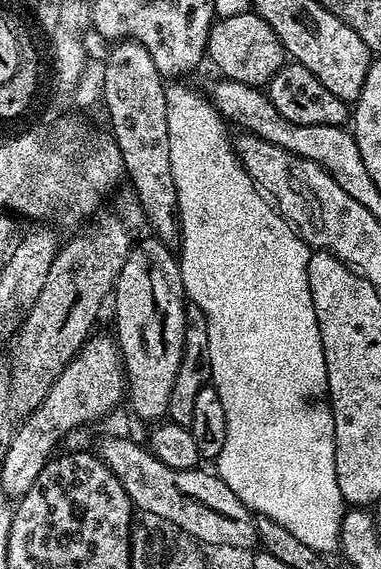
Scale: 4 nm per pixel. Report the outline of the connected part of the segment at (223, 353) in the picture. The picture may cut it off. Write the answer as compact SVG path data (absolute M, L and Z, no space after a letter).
M173 87L166 88L166 100L168 101L168 157L172 157L172 181L176 181L176 201L178 202L178 224L182 230L182 246L178 255L178 268L182 274L182 284L186 290L186 297L189 302L195 303L204 313L204 321L208 325L208 353L210 354L210 378L212 385L216 389L216 393L220 393L220 401L224 405L224 418L228 420L228 437L224 437L224 449L220 449L216 460L216 474L222 478L224 485L228 485L228 489L232 489L232 493L236 493L236 497L240 497L240 501L255 516L263 515L272 521L276 521L276 525L284 525L284 529L288 529L288 533L292 533L292 537L296 537L300 541L304 541L304 545L308 545L308 549L319 553L327 553L326 551L337 552L340 547L340 529L342 528L342 516L344 514L344 500L340 493L340 485L336 481L336 457L334 456L334 410L330 408L330 390L328 389L328 373L326 372L326 362L324 361L324 345L320 341L320 329L316 321L316 309L312 301L312 293L310 292L310 282L308 281L308 261L310 260L312 249L302 240L302 236L287 223L286 218L280 215L275 209L274 204L270 202L267 196L258 190L258 186L252 181L252 177L244 169L244 165L238 160L238 152L234 150L232 135L226 132L228 123L214 107L211 100L201 95L198 91L193 91L190 87Z

